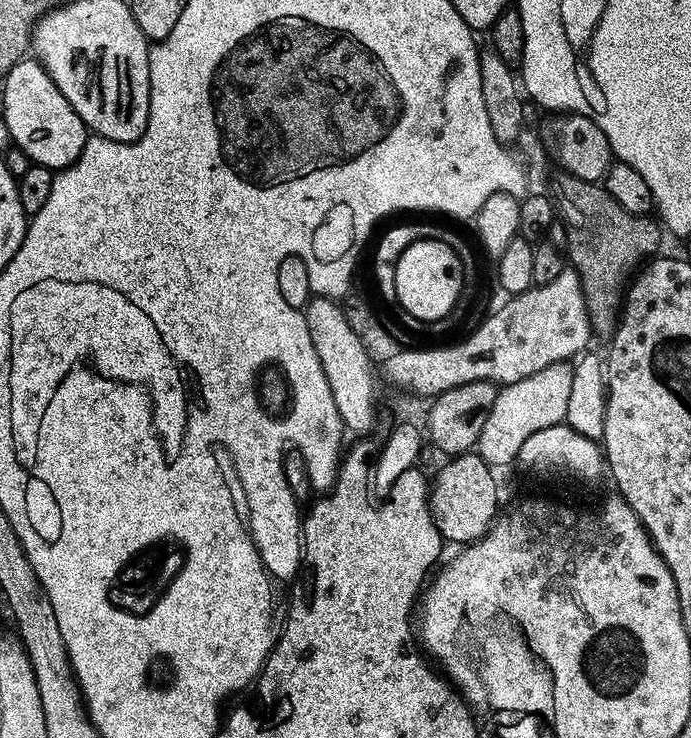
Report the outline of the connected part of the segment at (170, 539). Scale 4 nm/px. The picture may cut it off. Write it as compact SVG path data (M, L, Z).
M160 536L150 543L136 548L136 552L128 552L124 560L120 560L120 568L108 576L108 584L104 584L104 601L112 612L120 612L120 616L132 616L132 620L145 620L150 610L158 604L180 604L180 584L178 578L184 577L184 572L190 566L190 545L177 536Z

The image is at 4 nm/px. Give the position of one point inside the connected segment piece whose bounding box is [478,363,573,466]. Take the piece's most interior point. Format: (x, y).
(538, 402)

